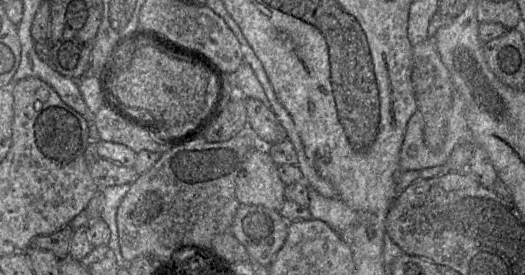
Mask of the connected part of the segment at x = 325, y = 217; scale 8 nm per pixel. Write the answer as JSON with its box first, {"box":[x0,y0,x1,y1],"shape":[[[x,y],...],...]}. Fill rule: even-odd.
{"box":[308,187,358,232],"shape":[[[308,187],[308,210],[312,219],[329,225],[335,232],[341,232],[358,220],[358,212],[349,208],[338,198],[327,198],[315,189]]]}

